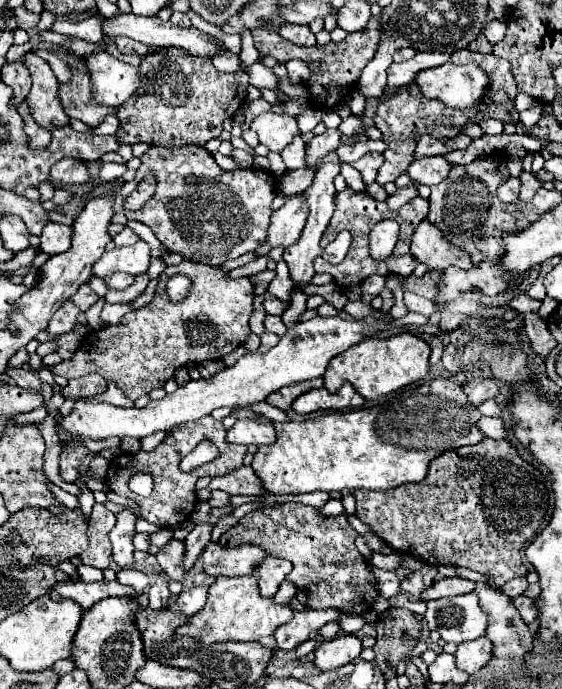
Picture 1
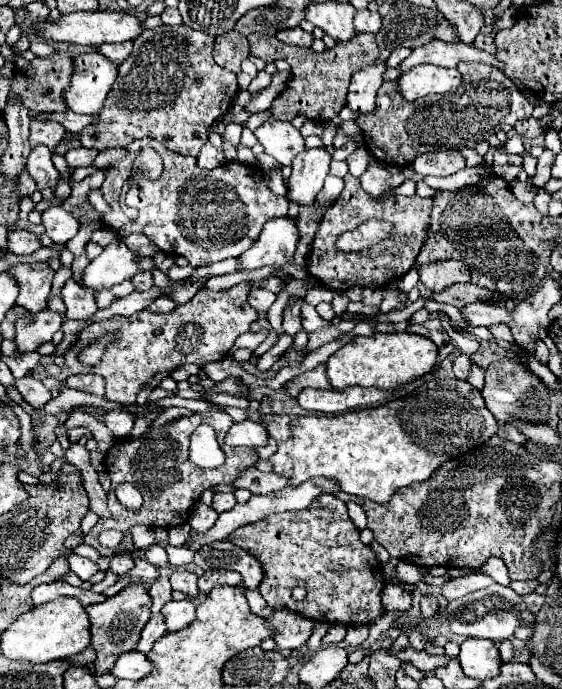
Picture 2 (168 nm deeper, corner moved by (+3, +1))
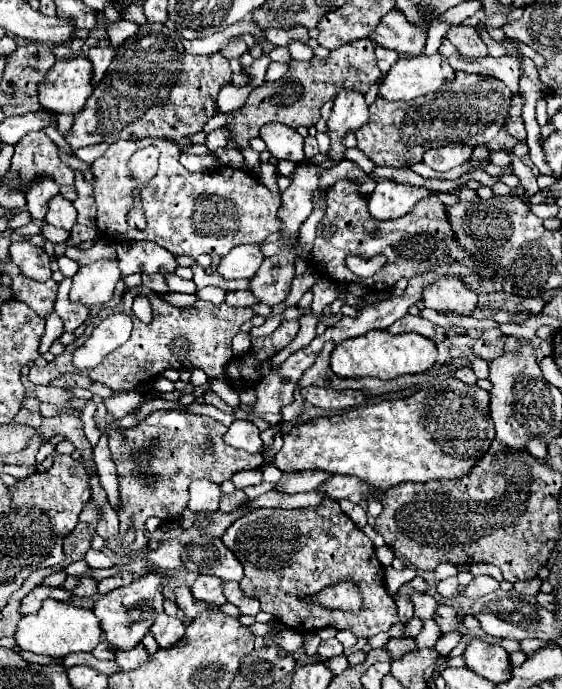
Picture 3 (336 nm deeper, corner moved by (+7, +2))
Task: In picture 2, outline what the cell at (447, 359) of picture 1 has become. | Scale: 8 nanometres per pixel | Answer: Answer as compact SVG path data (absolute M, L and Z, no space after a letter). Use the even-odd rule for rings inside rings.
M457 355L453 361L453 373L457 379L465 379L469 375L469 367L471 367L471 359L467 355Z

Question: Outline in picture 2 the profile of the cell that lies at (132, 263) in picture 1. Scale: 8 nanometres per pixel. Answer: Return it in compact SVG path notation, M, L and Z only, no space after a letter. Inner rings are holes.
M117 239L117 241L109 243L103 249L103 253L87 265L87 269L83 273L83 283L87 287L101 291L101 289L109 289L111 285L117 285L125 279L131 279L139 271L149 271L153 267L155 265L153 265L151 257L137 259L135 253L131 253L131 249L127 249L127 245Z

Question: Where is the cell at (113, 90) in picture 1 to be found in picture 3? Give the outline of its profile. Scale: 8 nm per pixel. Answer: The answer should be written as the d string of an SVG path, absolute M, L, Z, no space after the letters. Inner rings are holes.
M83 56L57 60L39 82L39 104L55 114L77 114L91 96L91 62Z

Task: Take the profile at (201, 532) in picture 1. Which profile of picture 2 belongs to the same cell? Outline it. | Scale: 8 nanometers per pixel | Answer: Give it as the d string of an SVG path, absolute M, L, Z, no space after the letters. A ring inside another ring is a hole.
M197 503L193 513L191 513L191 519L189 519L189 525L195 533L205 533L207 529L211 529L211 525L215 525L217 521L217 511L205 503Z

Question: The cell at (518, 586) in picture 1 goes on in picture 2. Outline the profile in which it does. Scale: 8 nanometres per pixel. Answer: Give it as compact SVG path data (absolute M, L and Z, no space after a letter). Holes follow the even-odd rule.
M511 581L509 587L519 595L527 595L527 593L533 593L537 585L539 585L537 581Z

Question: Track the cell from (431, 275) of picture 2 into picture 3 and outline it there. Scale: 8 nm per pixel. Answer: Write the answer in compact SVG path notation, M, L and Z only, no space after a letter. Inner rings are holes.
M459 276L437 280L423 290L423 304L441 314L455 312L461 316L471 316L477 308L477 294L459 280Z

